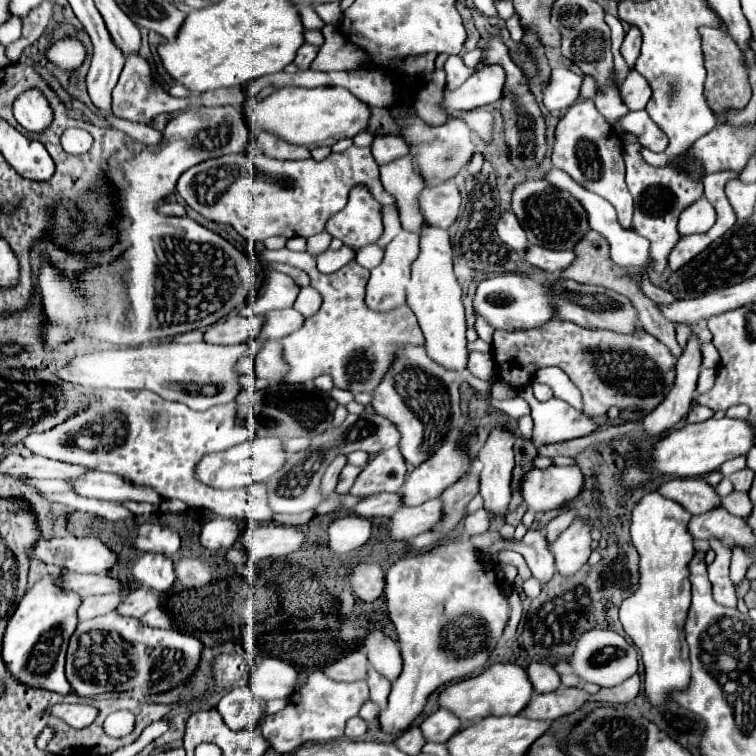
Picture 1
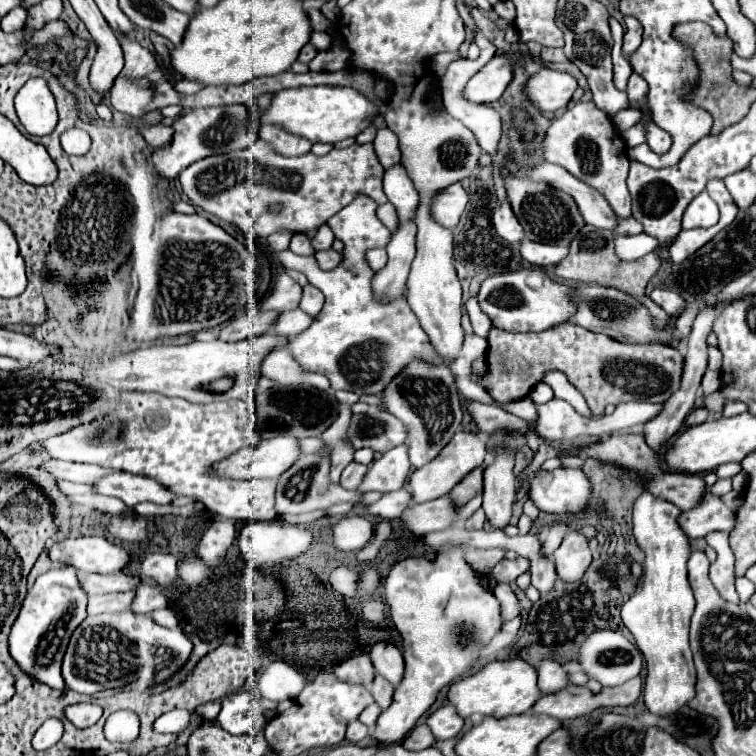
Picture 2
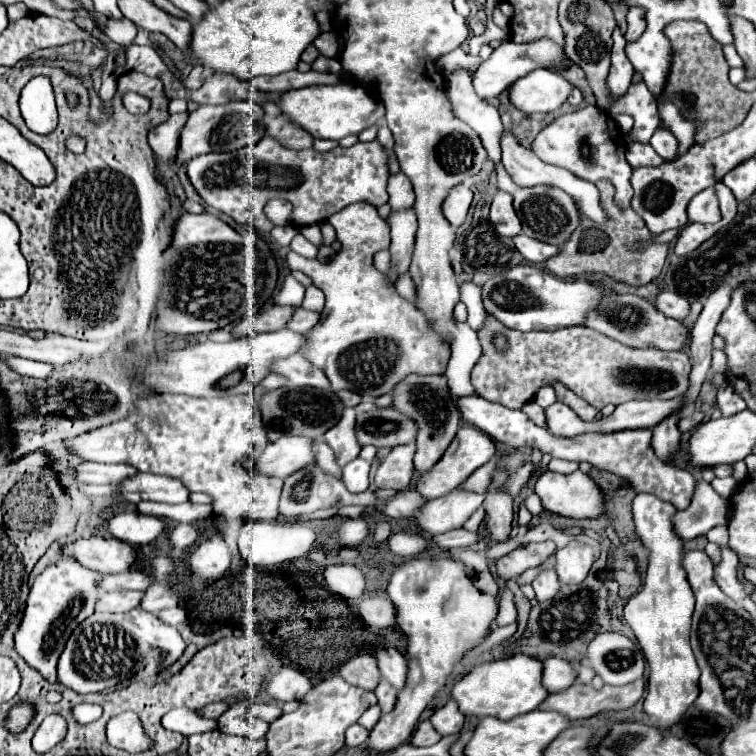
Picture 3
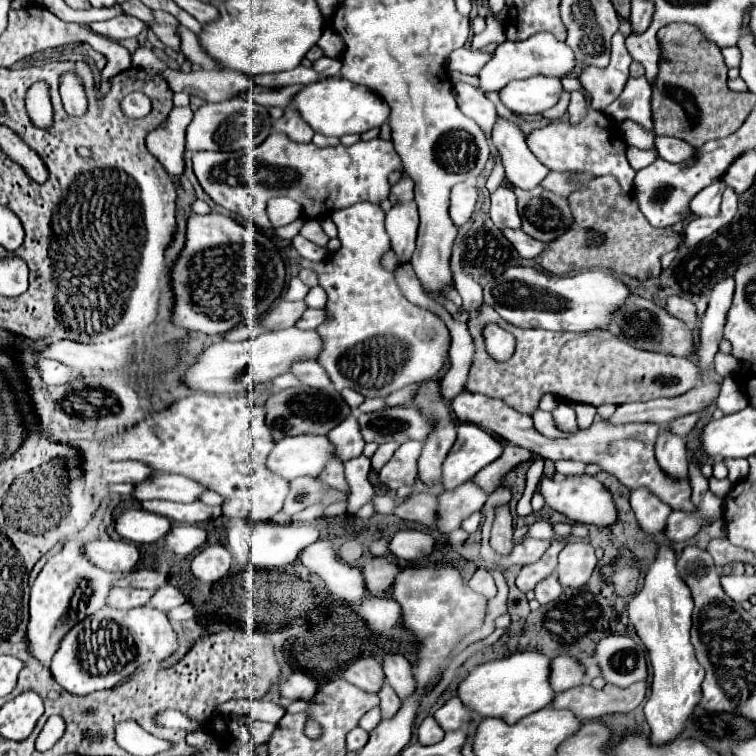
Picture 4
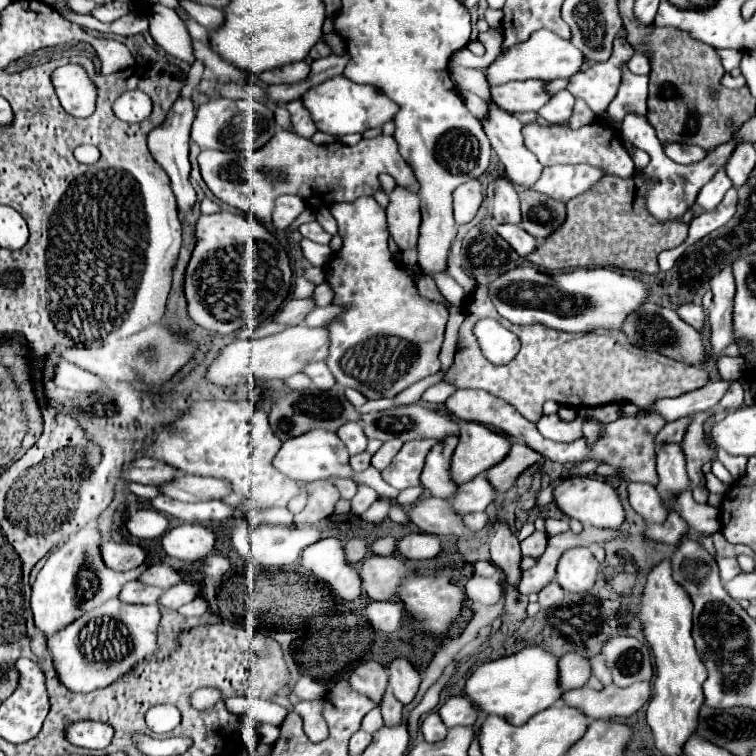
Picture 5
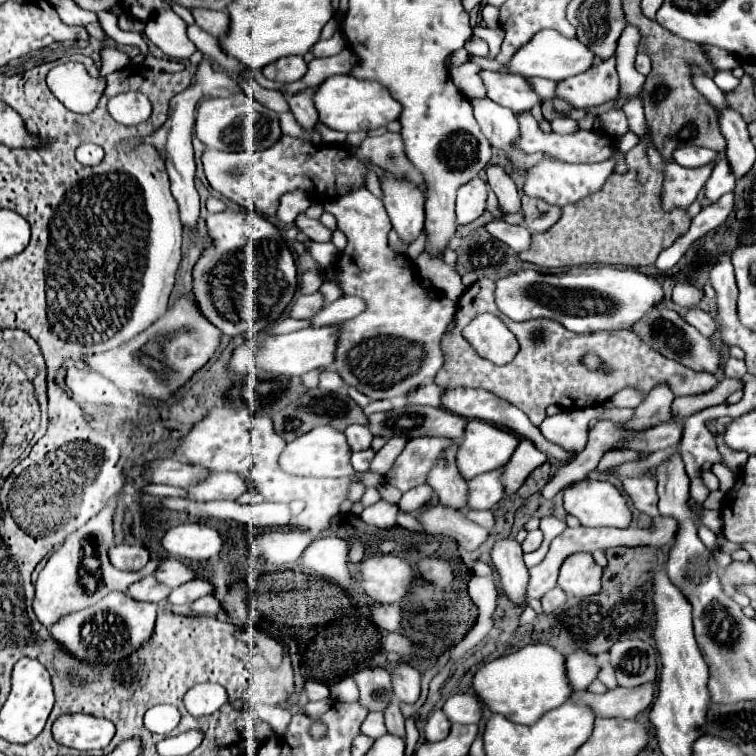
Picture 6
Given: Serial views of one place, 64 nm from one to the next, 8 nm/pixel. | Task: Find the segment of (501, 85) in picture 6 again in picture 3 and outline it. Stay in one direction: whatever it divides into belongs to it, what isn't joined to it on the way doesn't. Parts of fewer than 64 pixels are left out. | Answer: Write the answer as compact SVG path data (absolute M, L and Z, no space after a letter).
M536 70L508 88L508 100L526 114L556 112L572 92L572 84L558 72Z

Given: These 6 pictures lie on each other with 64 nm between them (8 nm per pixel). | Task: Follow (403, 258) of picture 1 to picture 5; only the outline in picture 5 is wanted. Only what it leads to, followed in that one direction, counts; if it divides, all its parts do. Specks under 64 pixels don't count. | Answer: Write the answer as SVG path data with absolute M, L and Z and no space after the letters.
M396 186L388 194L390 202L386 206L388 214L388 230L390 236L396 240L400 250L408 250L416 246L418 228L420 228L420 198L416 192L408 188Z

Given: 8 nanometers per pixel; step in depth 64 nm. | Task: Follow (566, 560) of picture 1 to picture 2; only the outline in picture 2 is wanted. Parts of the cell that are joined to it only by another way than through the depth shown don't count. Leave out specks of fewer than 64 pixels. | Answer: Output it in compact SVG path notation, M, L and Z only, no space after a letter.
M576 530L568 532L560 548L554 552L554 566L558 578L564 582L578 582L588 570L590 562L592 562L592 552L588 548L588 542Z

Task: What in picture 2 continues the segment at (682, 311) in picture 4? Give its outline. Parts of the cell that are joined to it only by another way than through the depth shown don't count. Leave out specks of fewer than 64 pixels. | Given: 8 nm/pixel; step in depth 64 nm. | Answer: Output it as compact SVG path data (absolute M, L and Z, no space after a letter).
M654 290L654 292L650 294L650 298L652 298L664 312L668 312L668 316L674 316L674 318L678 318L680 312L686 308L686 302L680 298L680 294L670 292L670 290Z

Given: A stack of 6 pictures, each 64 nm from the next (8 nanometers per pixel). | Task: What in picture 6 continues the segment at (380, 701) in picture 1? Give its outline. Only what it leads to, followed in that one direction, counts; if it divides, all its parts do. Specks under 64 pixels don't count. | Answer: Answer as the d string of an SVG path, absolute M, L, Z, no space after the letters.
M392 702L392 704L386 708L384 718L386 718L386 728L388 728L390 734L400 736L400 738L406 736L406 730L404 730L404 716L402 716L402 712L400 712L400 708L398 708L396 702Z

